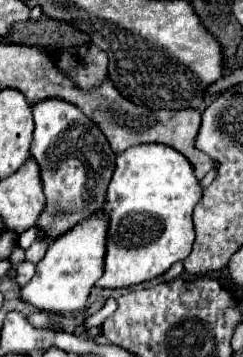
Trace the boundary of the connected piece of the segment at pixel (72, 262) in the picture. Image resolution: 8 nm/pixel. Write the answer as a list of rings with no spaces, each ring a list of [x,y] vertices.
[[[104,213],[92,215],[92,219],[86,219],[72,231],[60,235],[56,239],[44,259],[36,265],[36,275],[20,289],[20,301],[26,305],[32,305],[34,309],[46,311],[46,313],[78,313],[84,309],[86,299],[90,295],[90,289],[100,279],[104,269],[104,243],[108,233],[108,219]]]

